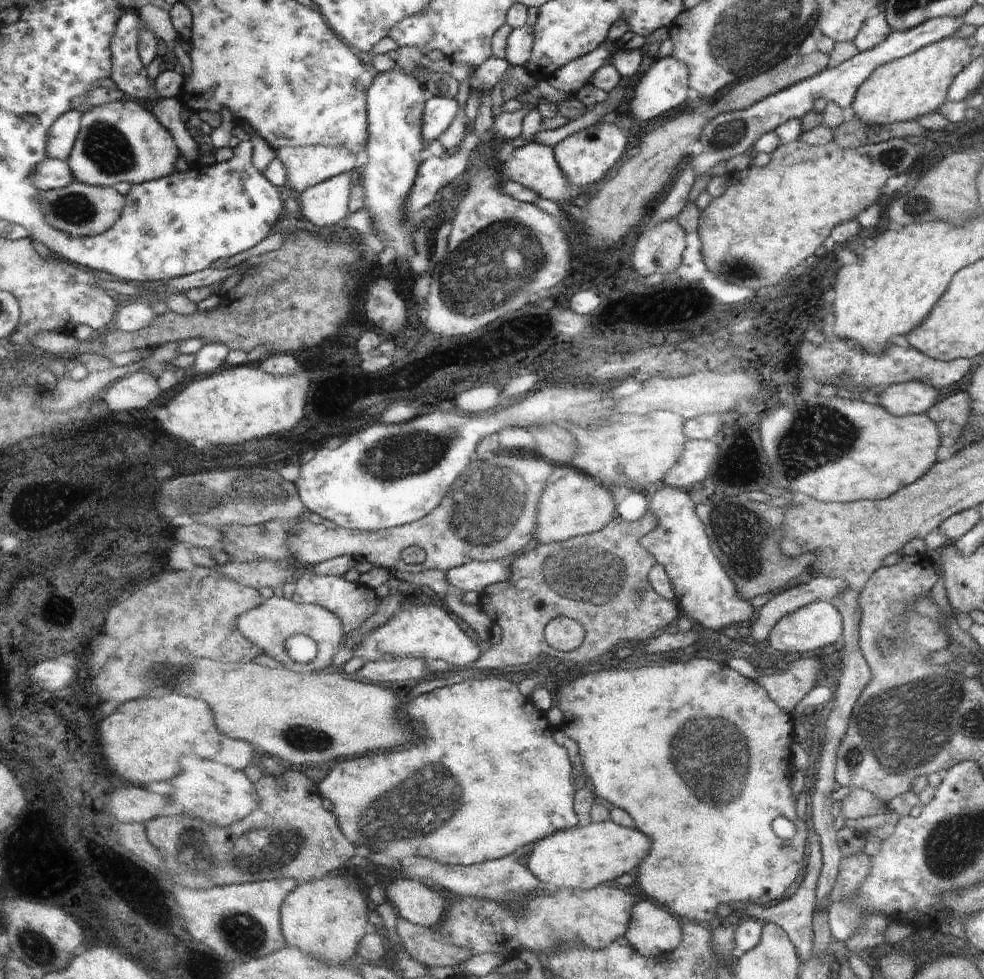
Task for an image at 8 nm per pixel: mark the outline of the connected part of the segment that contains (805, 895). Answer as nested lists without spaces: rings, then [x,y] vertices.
[[[812,832],[812,840],[809,841],[810,848],[808,851],[808,868],[805,868],[804,876],[801,878],[799,884],[796,886],[796,889],[793,890],[792,893],[788,897],[786,897],[784,900],[777,901],[774,903],[771,903],[768,906],[760,906],[758,903],[751,903],[748,901],[747,903],[744,903],[741,906],[740,910],[734,910],[739,911],[745,918],[754,918],[759,920],[760,922],[764,923],[774,923],[779,924],[786,932],[789,937],[791,937],[791,940],[795,943],[795,947],[798,949],[799,953],[799,960],[803,963],[806,961],[809,961],[813,957],[813,935],[812,930],[813,926],[811,924],[813,920],[813,914],[815,913],[815,902],[816,902],[816,893],[815,888],[818,886],[819,882],[819,876],[822,874],[823,869],[823,851],[820,844],[820,838],[818,838],[818,834],[816,832]]]

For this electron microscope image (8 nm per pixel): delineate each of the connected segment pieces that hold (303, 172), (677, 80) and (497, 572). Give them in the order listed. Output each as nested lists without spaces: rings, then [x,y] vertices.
[[[302,145],[299,147],[286,147],[276,149],[276,156],[285,164],[287,172],[288,193],[296,197],[307,188],[316,186],[319,182],[328,180],[337,174],[357,171],[356,155],[346,147],[325,147],[324,145]]]
[[[672,55],[658,58],[641,74],[634,86],[630,102],[626,104],[627,115],[634,118],[636,122],[646,122],[646,120],[658,118],[658,116],[666,114],[668,110],[680,106],[684,100],[688,101],[689,70],[683,62],[680,62]]]
[[[472,561],[451,568],[445,572],[452,589],[466,593],[470,590],[482,593],[491,584],[509,579],[508,562],[503,561]]]

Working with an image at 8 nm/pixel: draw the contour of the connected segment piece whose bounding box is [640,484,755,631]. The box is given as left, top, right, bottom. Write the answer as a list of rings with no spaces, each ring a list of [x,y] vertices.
[[[660,484],[652,489],[648,510],[659,520],[659,526],[641,536],[644,550],[656,557],[664,566],[674,590],[673,599],[685,610],[696,626],[718,631],[754,618],[752,604],[742,600],[736,585],[711,551],[703,521],[686,491]]]

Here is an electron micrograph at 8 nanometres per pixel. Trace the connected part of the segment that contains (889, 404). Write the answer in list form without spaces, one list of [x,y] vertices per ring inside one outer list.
[[[908,381],[885,387],[877,396],[879,405],[884,410],[895,417],[903,417],[922,414],[934,407],[937,390],[920,381]]]

